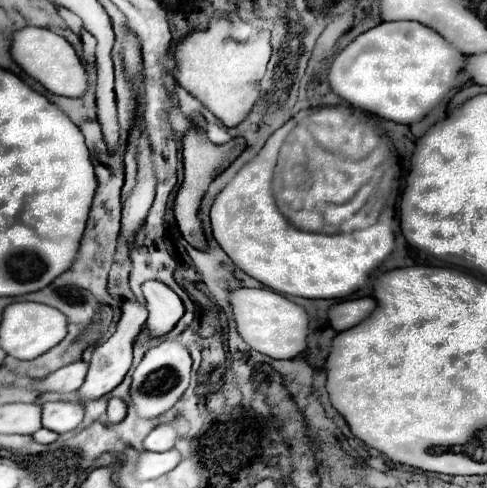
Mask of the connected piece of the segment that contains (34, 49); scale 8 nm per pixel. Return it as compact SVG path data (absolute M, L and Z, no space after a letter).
M24 27L22 31L16 31L12 35L12 43L10 43L10 55L12 59L36 81L40 81L50 93L54 95L64 95L64 97L80 97L86 87L86 71L78 59L78 55L74 53L72 45L56 35L50 29L42 29L42 27Z

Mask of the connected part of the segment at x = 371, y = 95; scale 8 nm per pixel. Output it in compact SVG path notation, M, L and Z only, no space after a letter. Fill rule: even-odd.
M380 23L358 35L332 59L328 67L328 83L330 89L352 107L410 125L420 121L438 107L444 97L456 91L454 81L460 73L460 57L462 53L422 23Z

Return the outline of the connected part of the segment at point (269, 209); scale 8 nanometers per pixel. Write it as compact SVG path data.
M290 119L284 127L274 131L262 151L248 161L216 195L210 209L212 235L238 269L276 293L306 299L344 299L354 293L392 253L394 207L384 207L374 225L352 233L324 235L296 229L278 211L272 195L272 175L278 151L296 123L296 119Z

